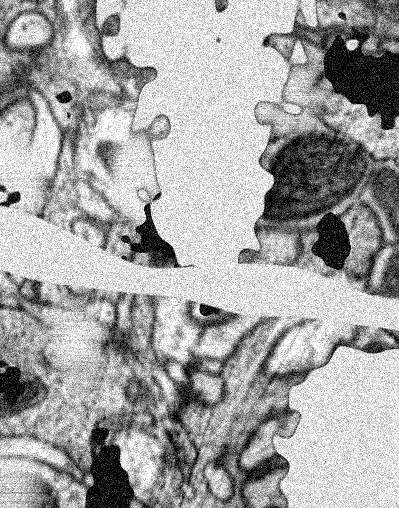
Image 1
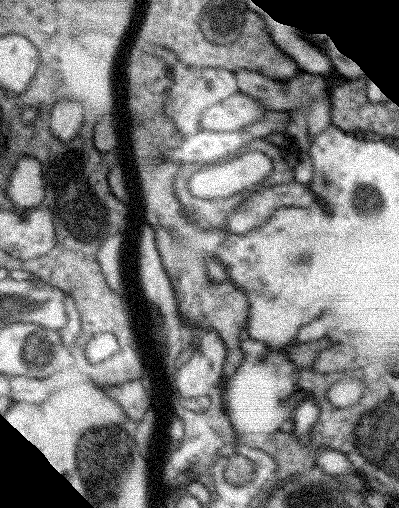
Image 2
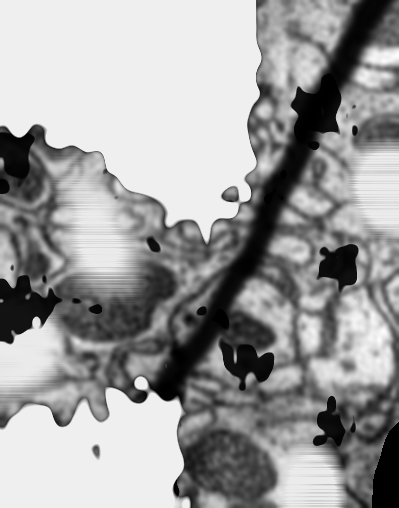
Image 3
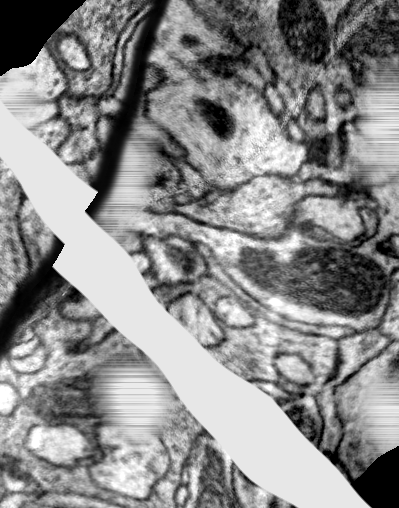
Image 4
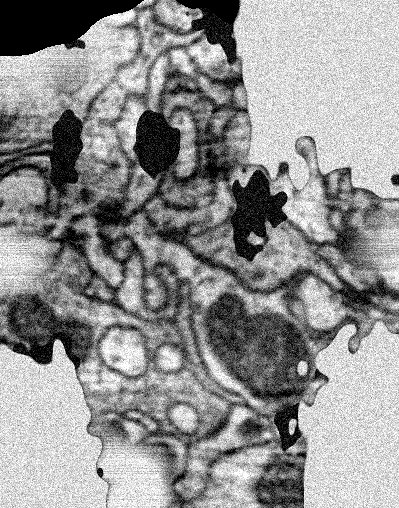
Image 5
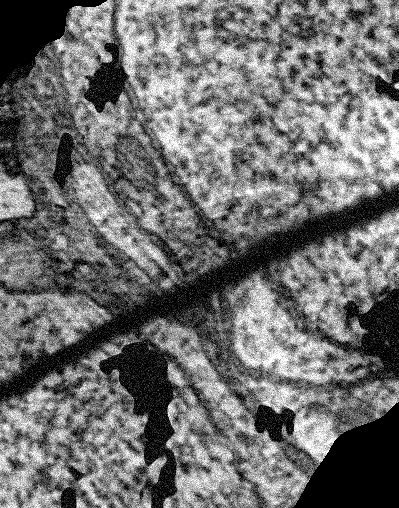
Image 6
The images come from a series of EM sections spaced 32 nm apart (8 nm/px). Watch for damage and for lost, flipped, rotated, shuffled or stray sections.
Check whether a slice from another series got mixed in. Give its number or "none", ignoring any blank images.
6

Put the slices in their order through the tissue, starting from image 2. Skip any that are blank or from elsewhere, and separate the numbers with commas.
2, 4, 5, 3, 1

